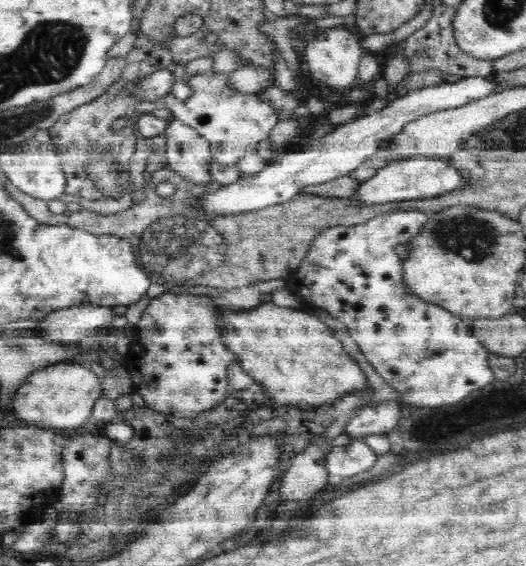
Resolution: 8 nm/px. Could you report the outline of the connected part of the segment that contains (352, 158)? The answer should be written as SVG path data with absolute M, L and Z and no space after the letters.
M464 77L457 82L439 83L409 90L403 97L391 97L379 112L368 112L354 121L338 126L334 132L319 139L309 139L309 147L302 151L274 156L265 168L255 175L243 176L237 182L209 192L201 198L193 198L191 205L215 215L237 214L254 211L272 204L291 200L305 186L325 183L349 175L364 160L380 150L383 140L399 134L412 121L427 114L458 107L468 102L498 93L500 90L489 77Z

